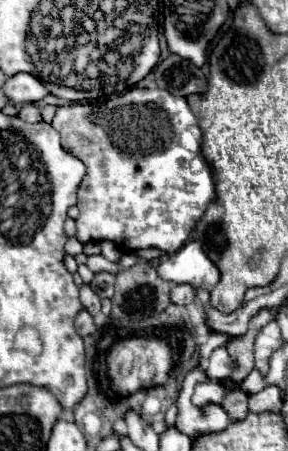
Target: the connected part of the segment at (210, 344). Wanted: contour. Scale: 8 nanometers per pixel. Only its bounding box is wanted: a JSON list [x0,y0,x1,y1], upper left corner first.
[201,333,233,359]

